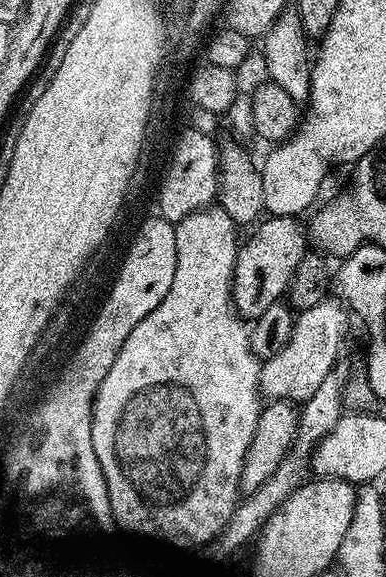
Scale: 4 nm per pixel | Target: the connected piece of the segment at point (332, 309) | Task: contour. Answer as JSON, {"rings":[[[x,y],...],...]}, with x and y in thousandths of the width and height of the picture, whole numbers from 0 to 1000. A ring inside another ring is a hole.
{"rings":[[[863,515],[863,518],[834,516],[832,525],[777,541],[759,558],[759,575],[749,593],[720,600],[684,624],[676,638],[679,686],[694,688],[699,693],[744,692],[751,695],[788,695],[811,686],[816,674],[826,674],[826,667],[837,667],[837,653],[847,653],[863,645],[865,636],[876,634],[873,614],[881,612],[883,600],[894,594],[894,572],[904,567],[904,553],[909,555],[909,546],[896,527],[873,515]]]}

